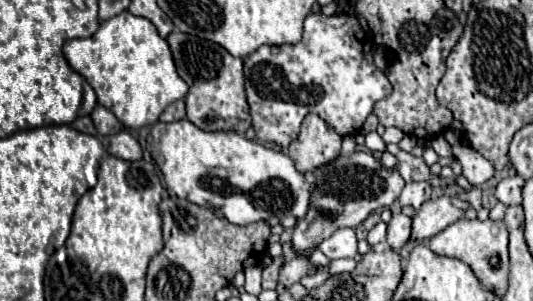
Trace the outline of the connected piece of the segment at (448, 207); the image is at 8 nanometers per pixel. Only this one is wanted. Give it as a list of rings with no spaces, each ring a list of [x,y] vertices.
[[[442,195],[438,199],[426,201],[416,217],[412,219],[412,237],[414,239],[430,239],[454,221],[458,221],[464,211],[470,207],[468,201],[460,201],[450,195]]]

